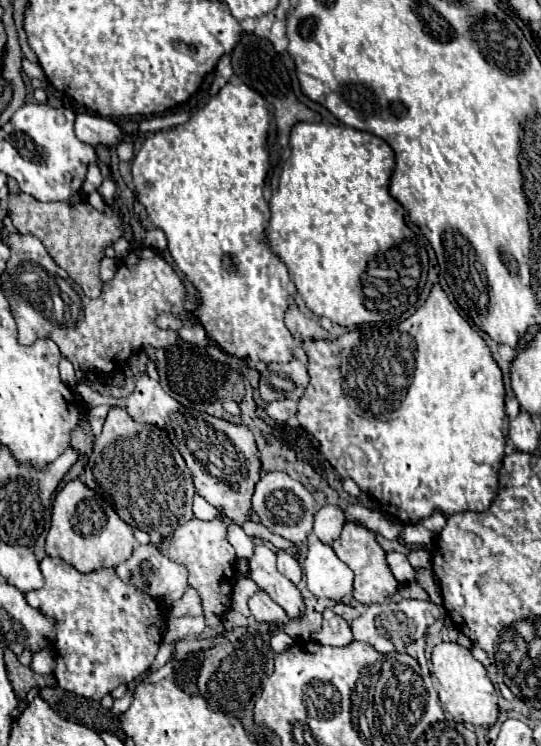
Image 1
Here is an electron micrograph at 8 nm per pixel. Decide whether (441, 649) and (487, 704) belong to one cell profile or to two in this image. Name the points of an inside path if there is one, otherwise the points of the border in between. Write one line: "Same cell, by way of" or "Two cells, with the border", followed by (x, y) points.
Same cell, by way of (484, 696)

